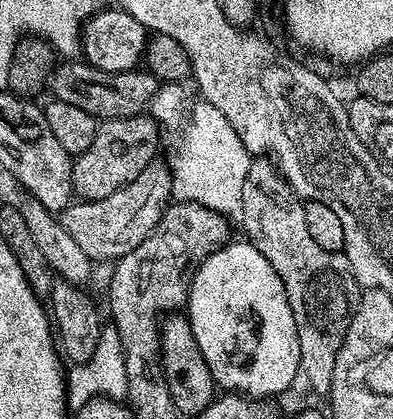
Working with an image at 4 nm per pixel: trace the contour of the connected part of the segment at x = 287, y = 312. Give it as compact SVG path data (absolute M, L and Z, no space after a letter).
M246 239L234 241L224 245L216 253L210 253L195 270L189 281L185 316L191 325L193 339L196 340L197 347L200 348L201 355L204 356L205 363L208 364L209 371L212 373L212 378L220 390L238 391L243 395L267 395L263 393L281 395L289 389L293 377L300 371L299 360L301 359L301 343L297 343L297 323L293 323L293 311L289 307L289 299L285 295L285 283L281 283L281 275L277 275L277 271L273 271L269 259L265 259L265 255L261 255L261 251L257 251L257 247L253 247L250 241Z

